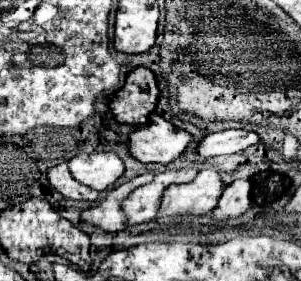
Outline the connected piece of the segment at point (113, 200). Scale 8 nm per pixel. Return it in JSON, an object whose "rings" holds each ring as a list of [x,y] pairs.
{"rings":[[[148,172],[148,174],[142,174],[142,176],[136,176],[134,180],[128,180],[128,182],[120,184],[118,188],[110,190],[110,194],[102,202],[98,202],[92,208],[86,208],[82,212],[82,220],[90,222],[94,226],[100,226],[106,232],[120,232],[120,230],[124,230],[126,228],[126,214],[122,212],[122,200],[132,190],[136,190],[138,186],[150,182],[152,178],[154,178],[154,172]]]}

